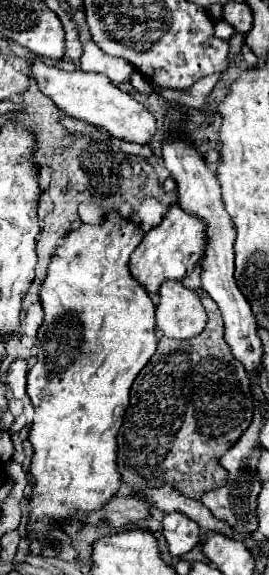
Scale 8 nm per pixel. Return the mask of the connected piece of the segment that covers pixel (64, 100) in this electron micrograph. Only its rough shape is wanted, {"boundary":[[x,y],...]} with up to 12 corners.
{"boundary":[[33,62],[67,116],[151,144],[155,116],[105,74]]}

